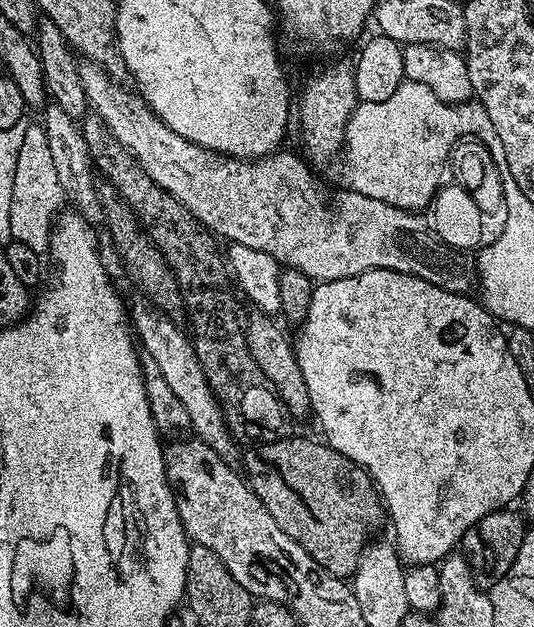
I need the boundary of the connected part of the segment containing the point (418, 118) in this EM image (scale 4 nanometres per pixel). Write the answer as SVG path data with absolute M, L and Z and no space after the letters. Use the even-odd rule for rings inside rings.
M403 81L389 99L378 102L358 101L357 107L353 109L343 147L345 178L349 181L346 183L363 196L375 196L375 200L383 200L395 208L424 211L437 197L438 189L452 181L455 170L453 148L459 135L467 132L475 132L485 138L495 157L504 162L507 160L507 152L503 152L503 140L499 140L499 132L495 132L495 124L491 124L491 116L487 116L480 102L444 102L435 96L435 92L431 92L431 88L427 88L427 84Z

